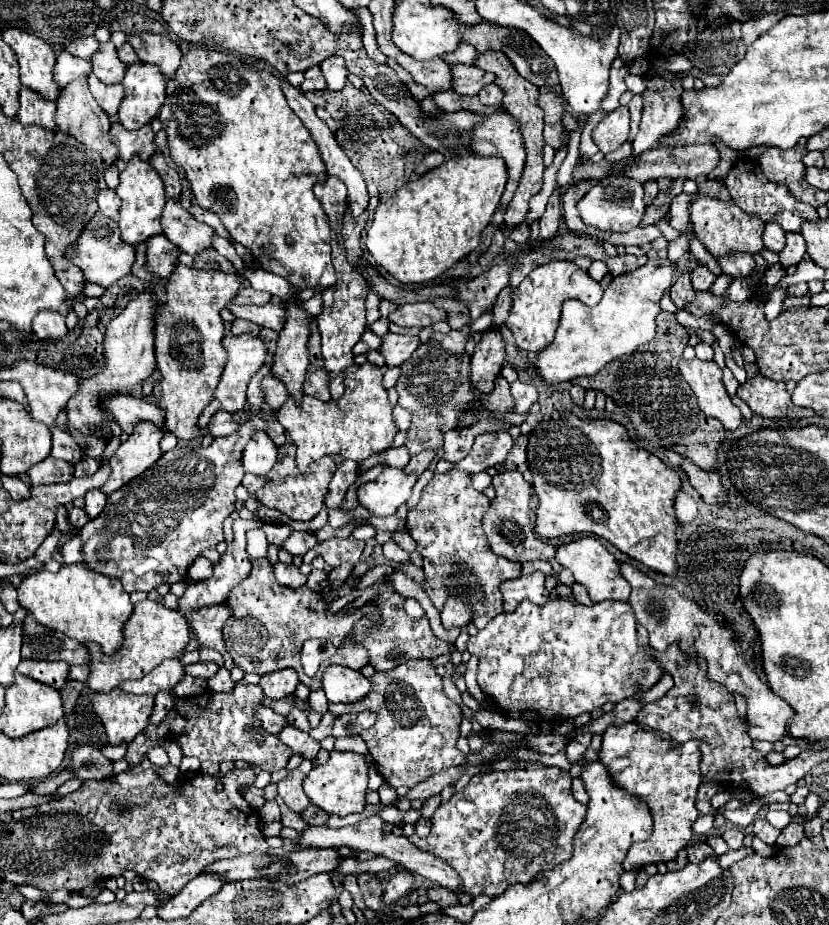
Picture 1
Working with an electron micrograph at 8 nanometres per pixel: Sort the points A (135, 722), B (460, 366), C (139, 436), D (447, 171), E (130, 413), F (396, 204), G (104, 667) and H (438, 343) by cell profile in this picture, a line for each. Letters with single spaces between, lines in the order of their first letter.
A
B H
C
D F
E
G

